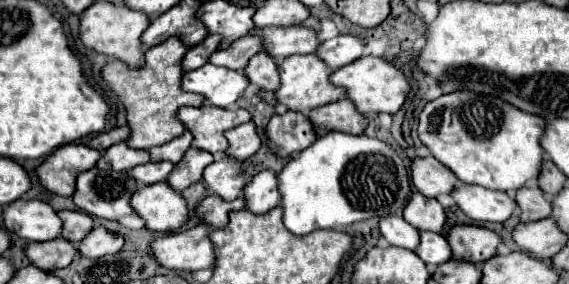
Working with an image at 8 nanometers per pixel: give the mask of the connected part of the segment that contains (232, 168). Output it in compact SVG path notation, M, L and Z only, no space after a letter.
M220 156L204 170L204 184L208 192L222 196L224 200L234 200L242 196L246 186L246 176L242 162L232 156Z

